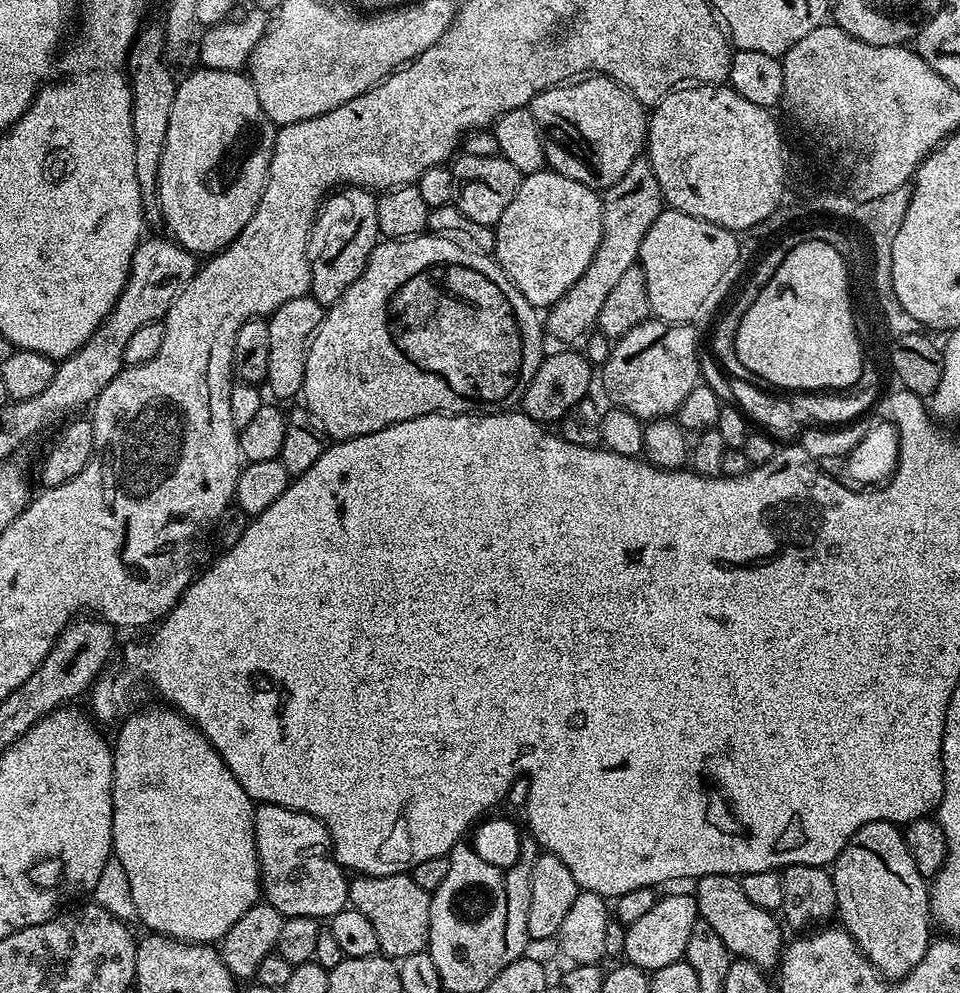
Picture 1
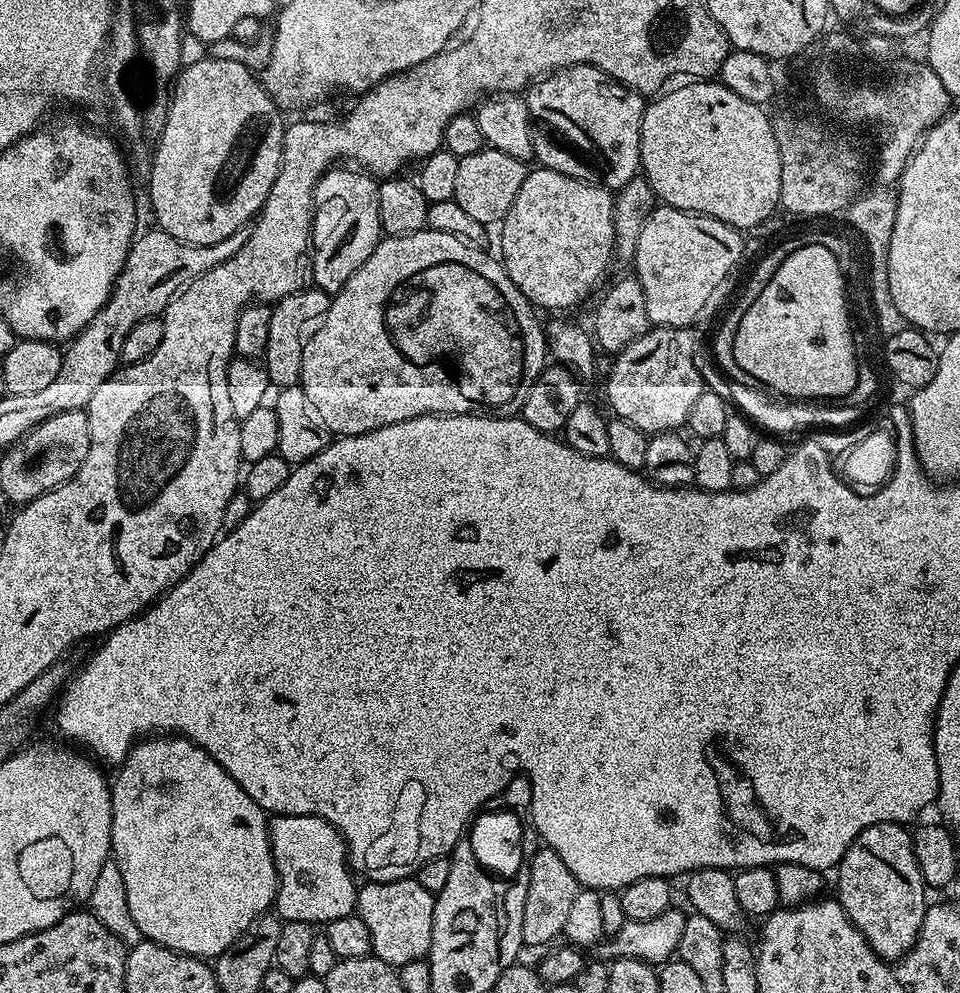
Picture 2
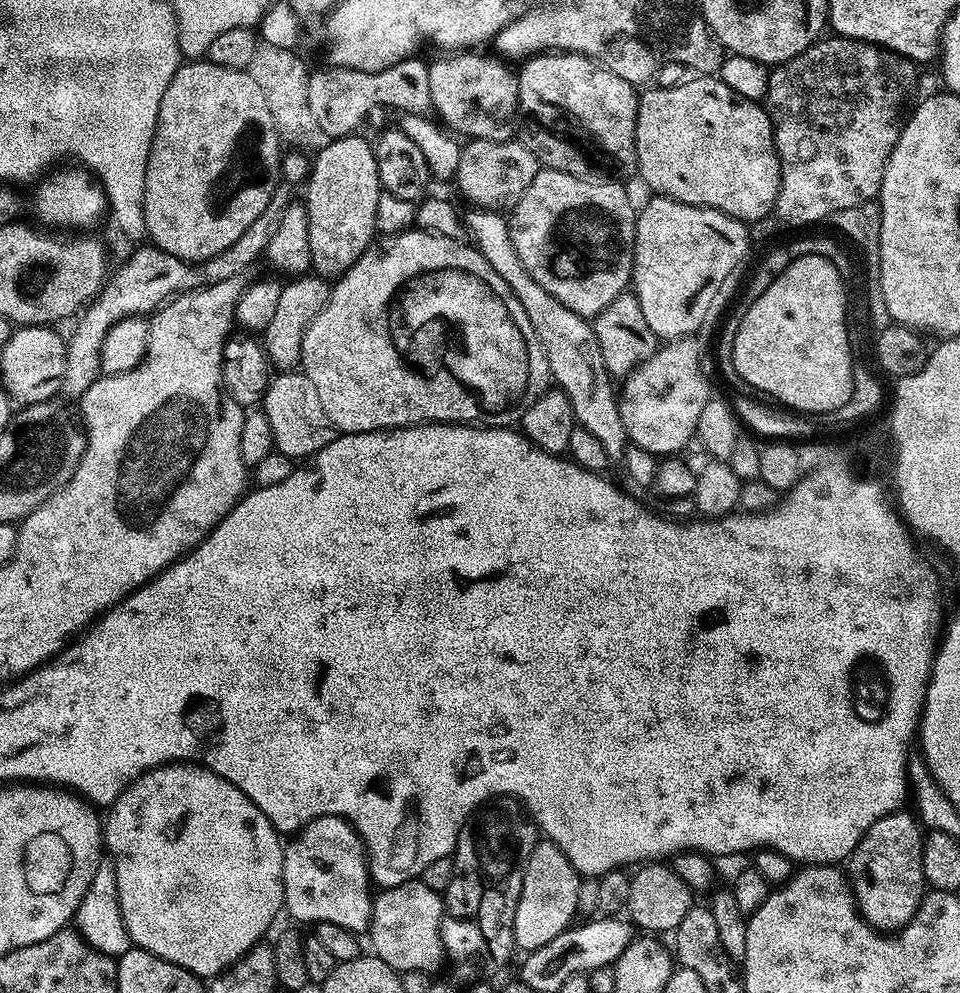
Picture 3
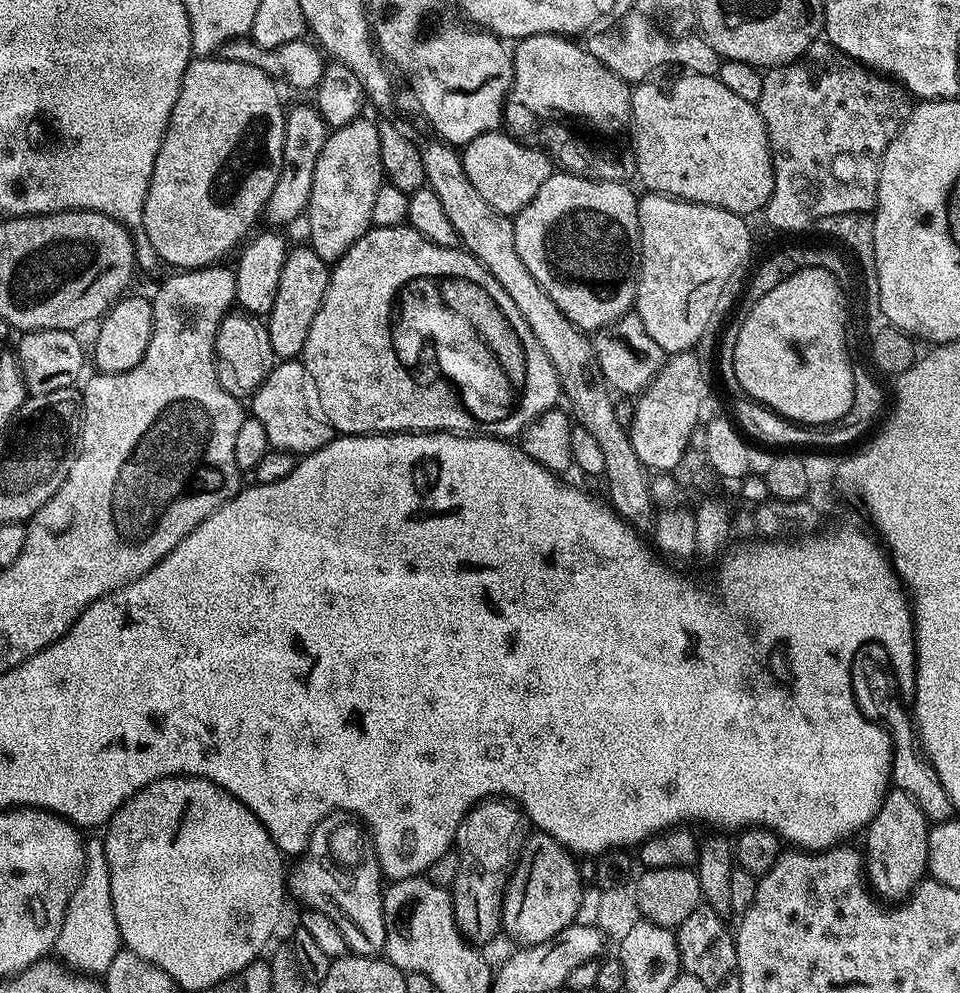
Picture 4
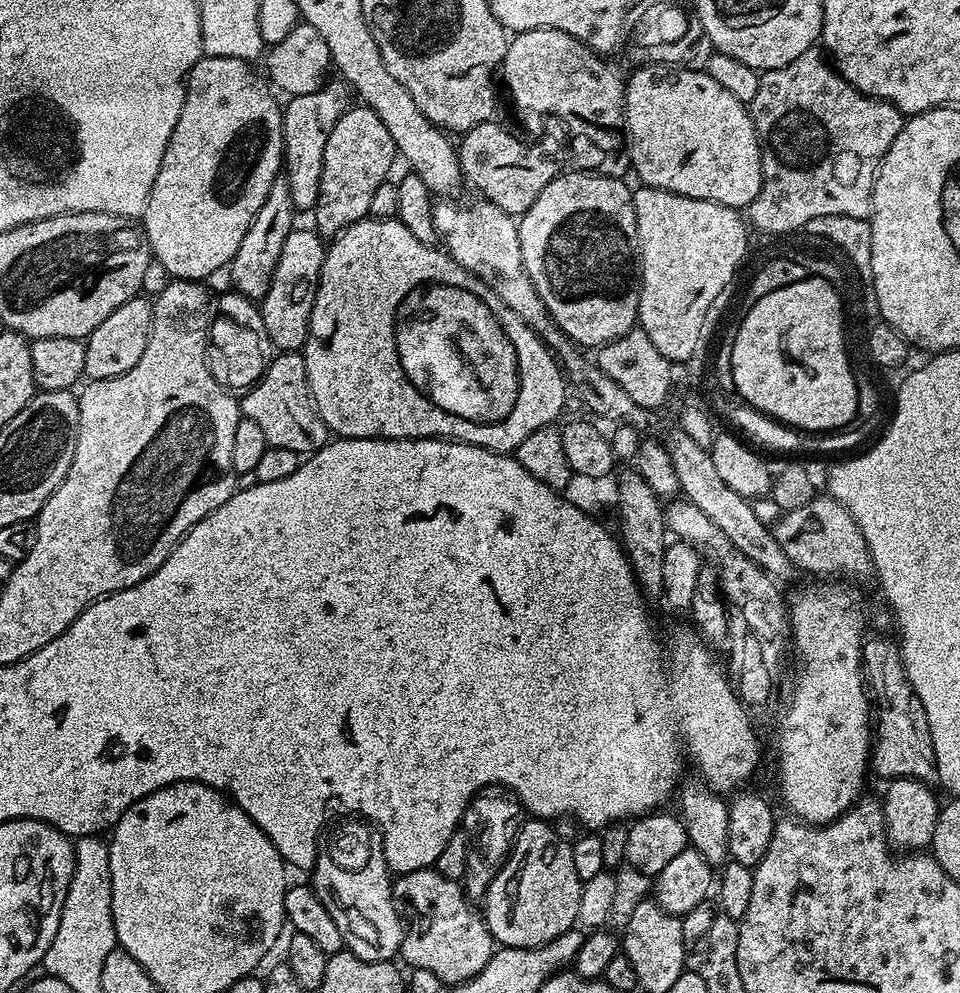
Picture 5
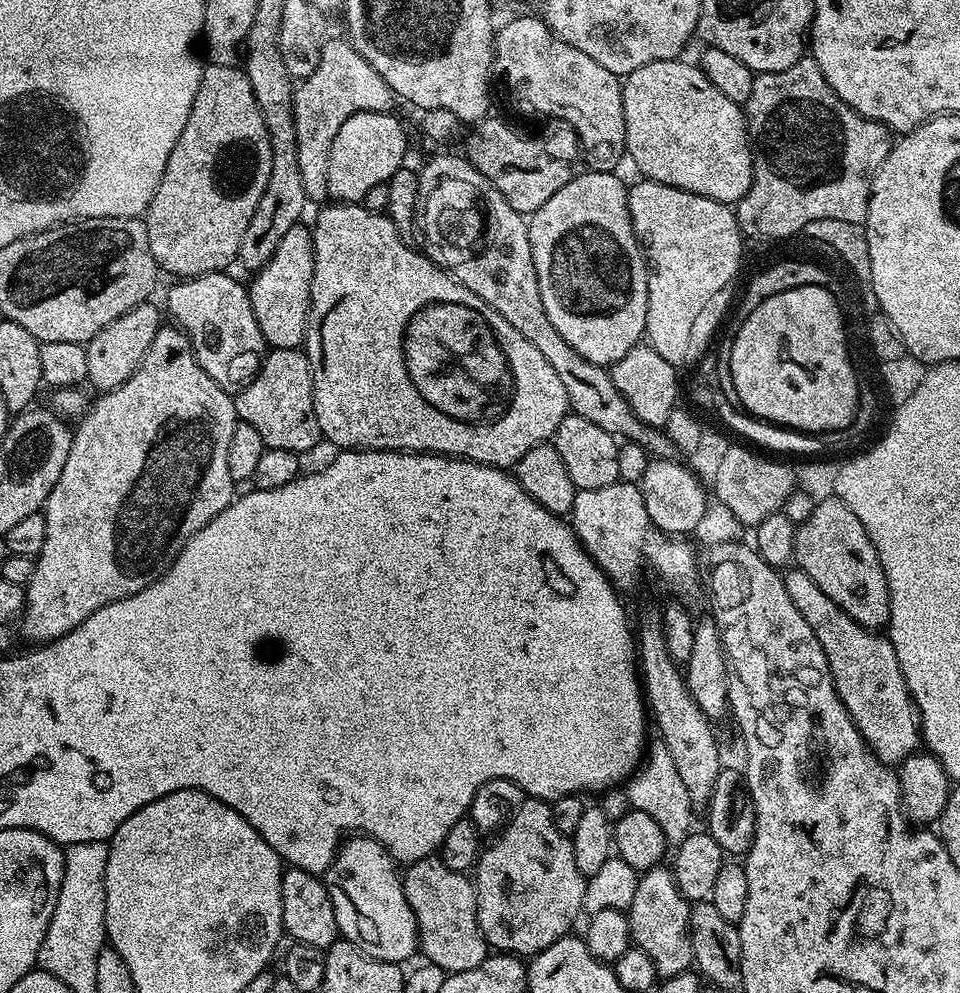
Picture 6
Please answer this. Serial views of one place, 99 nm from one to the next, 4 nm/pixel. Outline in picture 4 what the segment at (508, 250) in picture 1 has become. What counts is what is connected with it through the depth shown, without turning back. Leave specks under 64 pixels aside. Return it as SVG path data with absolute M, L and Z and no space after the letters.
M559 170L553 171L551 176L542 182L542 190L534 194L532 201L523 210L517 212L514 217L514 246L518 246L518 255L522 262L526 262L526 270L534 274L538 286L550 294L550 298L566 314L566 318L574 327L585 334L594 334L598 329L604 328L607 324L613 324L619 316L629 315L630 309L636 302L636 281L640 267L640 227L638 226L638 196L628 189L627 183L602 182L601 180L587 180L581 176L572 176L569 172Z

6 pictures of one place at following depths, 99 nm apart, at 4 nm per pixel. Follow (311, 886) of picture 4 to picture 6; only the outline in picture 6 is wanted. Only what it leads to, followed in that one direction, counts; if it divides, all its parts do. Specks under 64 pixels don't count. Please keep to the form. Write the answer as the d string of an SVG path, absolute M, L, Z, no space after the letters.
M352 834L348 841L341 846L340 849L336 852L336 857L331 857L330 863L327 865L326 871L323 873L322 879L324 884L328 887L328 893L332 899L332 905L334 906L334 918L336 919L336 926L339 932L339 935L343 939L348 940L354 946L361 948L364 953L370 958L375 960L385 960L391 964L403 965L404 960L408 960L412 955L417 955L418 952L418 937L416 934L416 919L414 914L410 910L410 902L406 902L406 894L404 893L404 881L402 879L401 873L398 871L397 861L393 860L392 856L388 853L377 840L372 839L371 836L366 836L363 834Z

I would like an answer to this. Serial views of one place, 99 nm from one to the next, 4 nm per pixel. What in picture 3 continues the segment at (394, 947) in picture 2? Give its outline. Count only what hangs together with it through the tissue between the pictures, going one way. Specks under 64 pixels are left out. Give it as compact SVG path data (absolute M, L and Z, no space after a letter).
M407 880L393 888L384 888L375 893L372 902L372 920L368 924L367 935L372 936L371 951L381 960L386 962L396 972L426 972L435 973L434 970L440 963L445 963L446 953L444 943L440 937L440 926L444 922L446 913L441 893L430 890L421 880Z

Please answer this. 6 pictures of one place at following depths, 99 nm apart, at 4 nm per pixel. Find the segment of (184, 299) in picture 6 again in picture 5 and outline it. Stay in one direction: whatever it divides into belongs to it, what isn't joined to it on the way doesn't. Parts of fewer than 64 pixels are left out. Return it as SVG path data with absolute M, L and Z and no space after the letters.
M228 290L228 293L217 304L215 301L214 308L215 311L216 308L220 311L220 317L217 320L215 317L210 324L210 367L214 378L221 388L247 390L264 377L264 371L268 369L268 362L274 355L272 343L266 334L266 326L260 317L259 307L253 301L241 296L239 292Z

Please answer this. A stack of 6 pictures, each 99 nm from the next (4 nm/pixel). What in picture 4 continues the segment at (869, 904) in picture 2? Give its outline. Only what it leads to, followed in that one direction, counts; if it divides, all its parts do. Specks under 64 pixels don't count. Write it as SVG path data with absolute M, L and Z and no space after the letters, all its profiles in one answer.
M889 791L878 814L863 833L862 871L871 891L881 901L900 902L912 895L928 871L928 830L930 822L904 792Z

